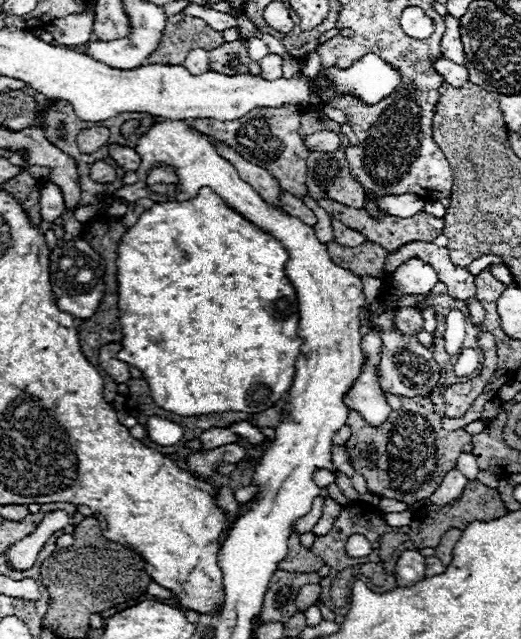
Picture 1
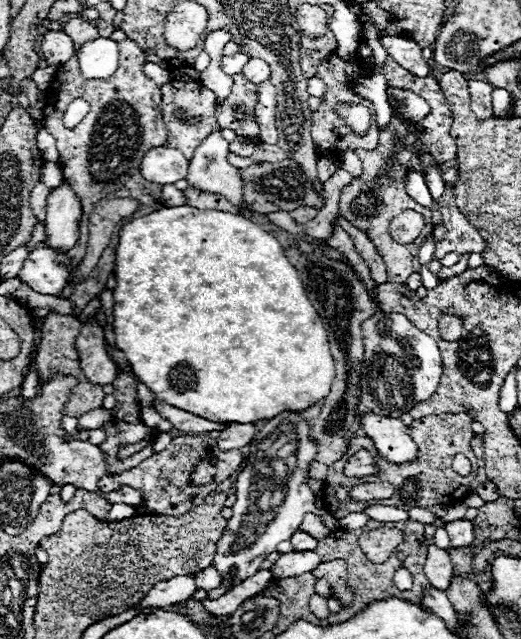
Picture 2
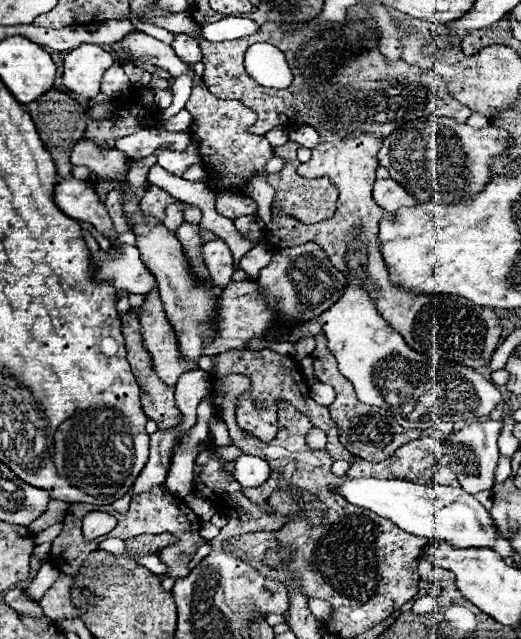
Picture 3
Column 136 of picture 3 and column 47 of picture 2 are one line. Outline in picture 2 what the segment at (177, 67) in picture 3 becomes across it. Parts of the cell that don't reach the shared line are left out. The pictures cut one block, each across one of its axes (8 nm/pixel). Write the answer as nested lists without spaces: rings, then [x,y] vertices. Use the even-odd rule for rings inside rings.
[[[48,30],[42,36],[42,56],[46,58],[48,64],[64,64],[72,58],[74,54],[74,44],[64,32],[54,32]]]

